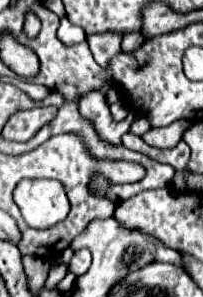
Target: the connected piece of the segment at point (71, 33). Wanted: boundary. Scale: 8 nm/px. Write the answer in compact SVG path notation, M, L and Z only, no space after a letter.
M67 17L61 19L61 25L59 25L59 31L57 31L59 39L65 43L65 45L77 45L81 41L87 39L85 31L81 27L75 27Z

